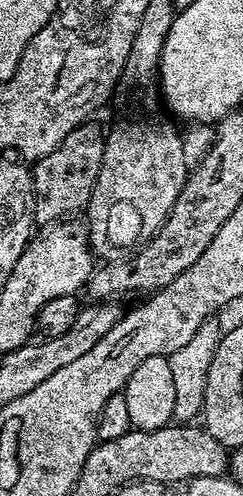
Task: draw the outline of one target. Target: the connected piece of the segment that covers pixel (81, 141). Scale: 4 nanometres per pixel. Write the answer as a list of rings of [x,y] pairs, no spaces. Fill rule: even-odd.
[[[93,122],[80,124],[49,156],[32,165],[33,198],[35,201],[35,220],[38,225],[52,226],[68,221],[76,212],[84,213],[91,198],[92,187],[99,177],[103,165],[106,133],[97,129]]]

